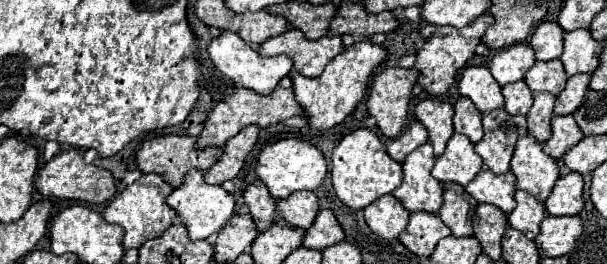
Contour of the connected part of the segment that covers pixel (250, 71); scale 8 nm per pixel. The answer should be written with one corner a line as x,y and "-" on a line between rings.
222,32
222,36
214,38
208,46
208,54
210,60
214,62
214,66
226,74
228,78
232,78
236,82
236,86
244,86
250,90
256,90
258,94
270,94
278,82
292,70
292,60
286,56
278,56
278,58
264,58
260,56
254,48
250,48
242,36
238,36
238,32

